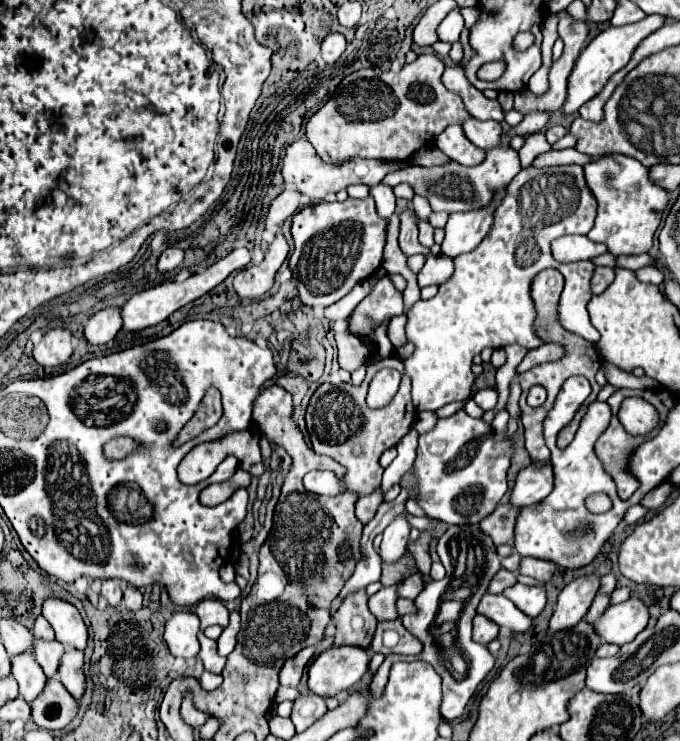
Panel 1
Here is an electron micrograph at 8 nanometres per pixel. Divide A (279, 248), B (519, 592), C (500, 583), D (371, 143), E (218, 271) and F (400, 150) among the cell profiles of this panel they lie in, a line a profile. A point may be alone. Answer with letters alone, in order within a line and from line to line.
A
B
C
D F
E

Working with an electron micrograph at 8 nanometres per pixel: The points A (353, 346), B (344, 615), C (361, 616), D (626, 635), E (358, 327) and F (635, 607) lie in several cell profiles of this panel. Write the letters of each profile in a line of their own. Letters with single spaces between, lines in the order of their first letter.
A
B C
D F
E

